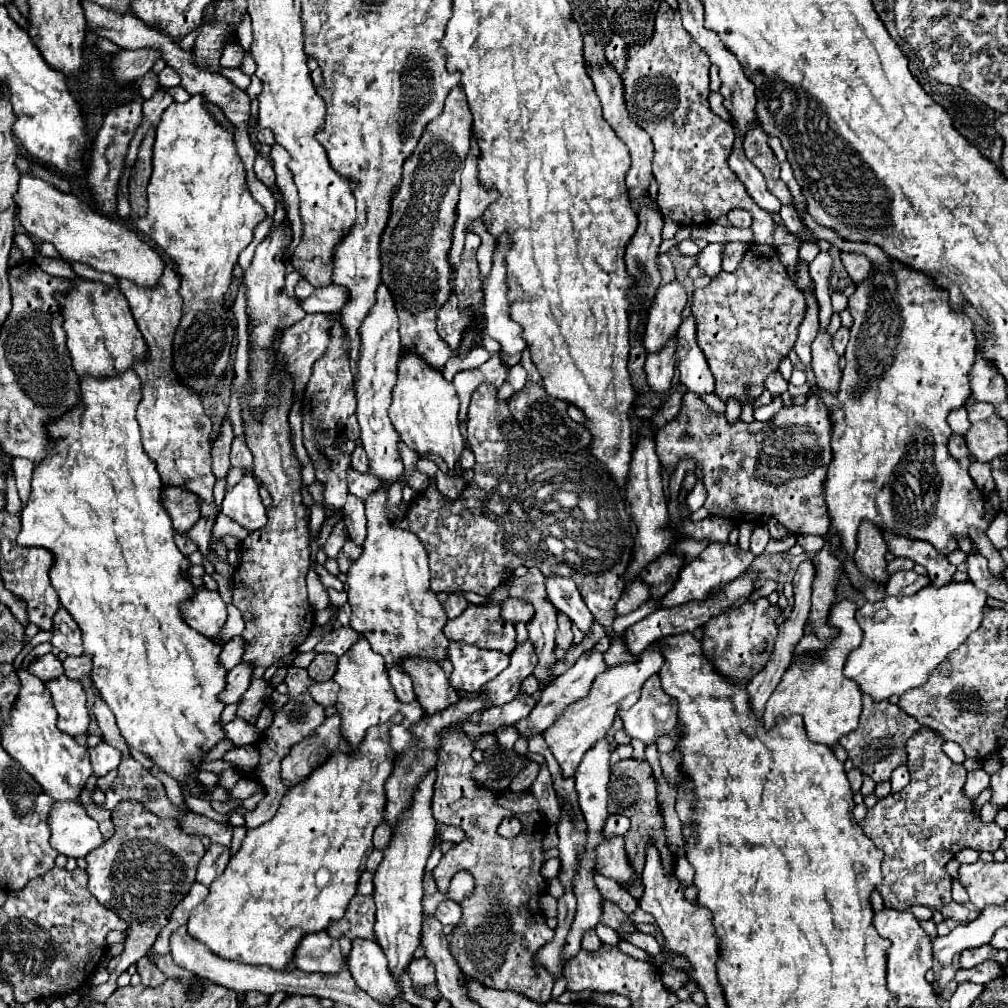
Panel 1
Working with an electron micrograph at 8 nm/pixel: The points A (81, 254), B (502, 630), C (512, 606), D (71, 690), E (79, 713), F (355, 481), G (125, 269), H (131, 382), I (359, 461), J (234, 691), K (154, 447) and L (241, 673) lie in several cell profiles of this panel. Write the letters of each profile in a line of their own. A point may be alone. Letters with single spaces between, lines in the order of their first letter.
A G
B
C
D E
F
H
I
J L
K

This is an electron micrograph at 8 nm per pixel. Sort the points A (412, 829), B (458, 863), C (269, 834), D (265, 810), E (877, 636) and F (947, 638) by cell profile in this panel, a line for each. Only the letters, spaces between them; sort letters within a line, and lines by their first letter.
A
B
C
D
E F

